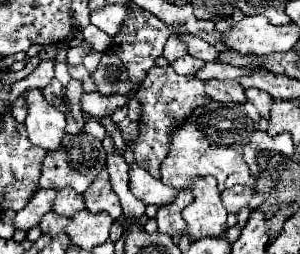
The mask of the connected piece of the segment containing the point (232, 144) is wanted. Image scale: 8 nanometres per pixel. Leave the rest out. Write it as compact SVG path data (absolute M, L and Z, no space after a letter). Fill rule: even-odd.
M209 102L203 108L193 110L189 120L171 132L171 154L159 166L163 184L181 190L193 176L213 176L219 190L227 190L237 184L253 188L255 178L249 174L249 168L243 160L243 146L249 142L253 132L253 120L243 110L243 104Z

